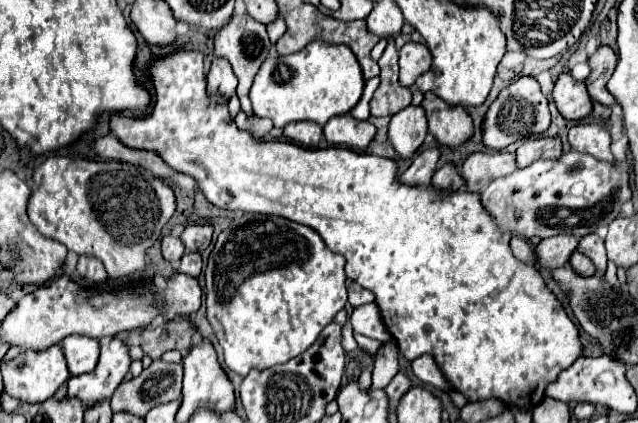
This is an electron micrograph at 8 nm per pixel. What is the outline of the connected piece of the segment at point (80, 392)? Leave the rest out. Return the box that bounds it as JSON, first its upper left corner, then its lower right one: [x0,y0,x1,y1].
[66,337,128,407]

